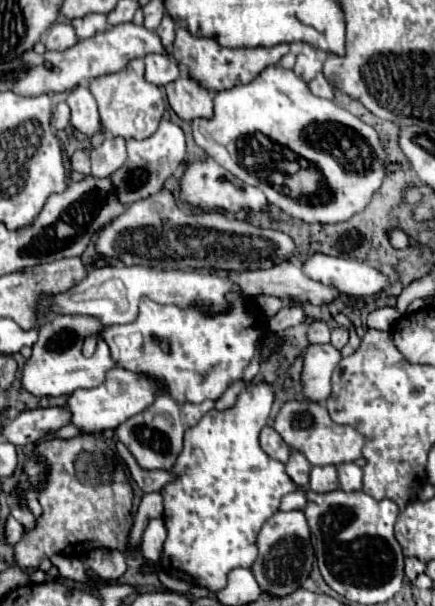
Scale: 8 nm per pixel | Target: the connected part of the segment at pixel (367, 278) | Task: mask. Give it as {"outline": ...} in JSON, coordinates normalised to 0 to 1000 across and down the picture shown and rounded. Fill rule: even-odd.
{"outline":[[[720,419],[697,436],[697,449],[793,488],[862,488],[899,469],[894,455],[853,436],[747,419]]]}

